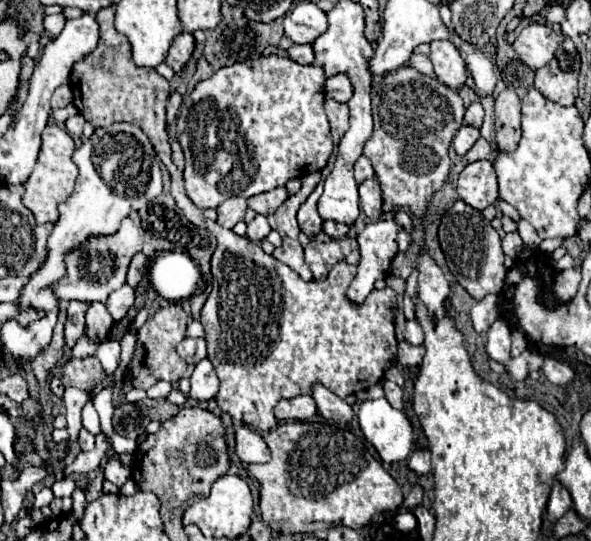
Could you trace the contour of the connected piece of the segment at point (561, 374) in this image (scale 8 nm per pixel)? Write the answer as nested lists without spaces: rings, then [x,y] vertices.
[[[546,358],[544,360],[542,372],[556,386],[566,386],[572,380],[572,376],[574,376],[574,372],[572,372],[572,368],[568,364],[562,364],[562,362],[554,360],[554,358]]]

